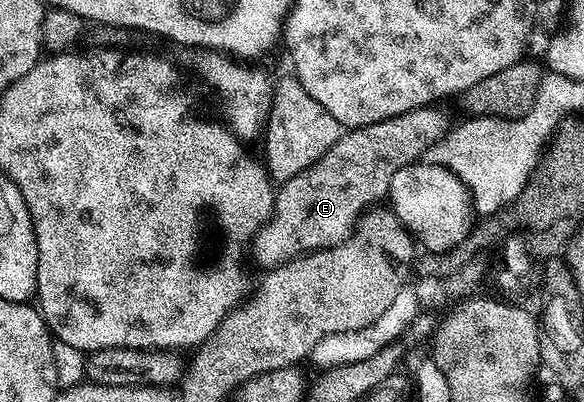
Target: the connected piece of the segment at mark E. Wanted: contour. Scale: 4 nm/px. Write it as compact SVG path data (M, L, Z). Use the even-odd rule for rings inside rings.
M425 106L412 109L379 124L367 124L363 128L348 130L341 135L331 150L327 151L322 159L316 160L307 171L301 171L295 178L282 182L274 194L271 215L251 242L251 254L253 253L254 259L262 265L262 270L276 269L277 266L285 265L297 257L320 249L329 249L345 241L355 230L364 213L378 204L379 199L384 200L388 196L393 175L399 169L416 162L430 145L445 136L451 121L437 109L440 108Z

